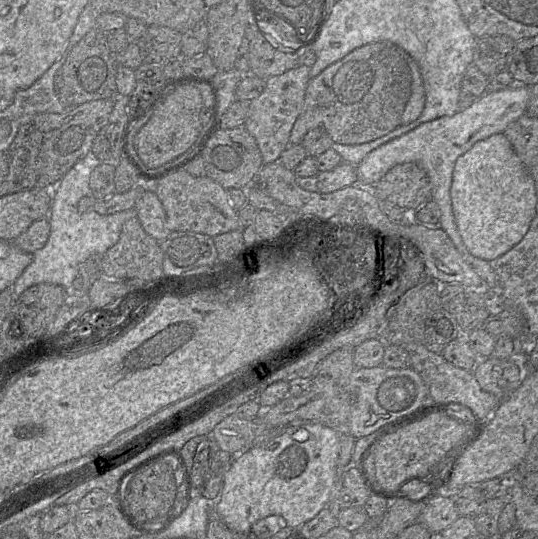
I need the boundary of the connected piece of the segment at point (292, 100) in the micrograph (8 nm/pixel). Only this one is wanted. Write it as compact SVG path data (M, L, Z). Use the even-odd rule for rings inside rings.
M299 65L281 75L267 78L264 91L250 102L248 117L243 126L255 138L264 164L279 161L289 146L291 130L304 102L310 70L311 67Z

